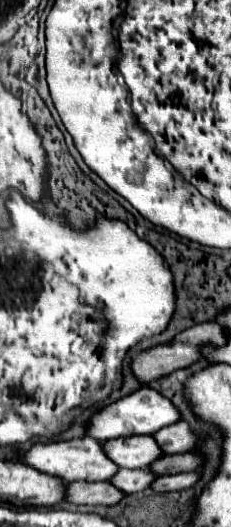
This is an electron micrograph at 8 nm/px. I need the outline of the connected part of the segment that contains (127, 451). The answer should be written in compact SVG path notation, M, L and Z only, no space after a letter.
M128 436L128 438L114 438L102 442L104 454L114 460L120 468L148 468L154 460L158 460L162 450L150 436Z

